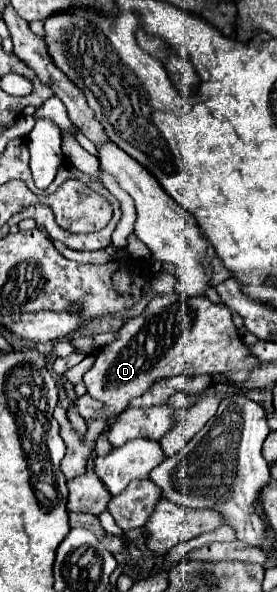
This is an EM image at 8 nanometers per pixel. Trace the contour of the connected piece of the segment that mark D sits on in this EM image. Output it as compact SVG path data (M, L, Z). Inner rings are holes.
M162 294L156 296L146 310L132 318L118 330L118 340L104 346L96 354L94 366L84 374L86 390L92 398L104 404L100 414L94 420L86 420L86 434L78 434L70 424L67 409L57 406L53 412L54 418L60 426L60 436L66 442L66 456L60 464L66 480L82 476L86 472L88 456L94 452L96 440L106 430L108 420L120 414L128 402L154 380L178 374L214 374L224 372L230 368L254 368L258 366L258 358L252 356L248 346L240 340L238 330L232 322L232 312L226 306L216 306L208 298L202 300L182 300L178 294Z

